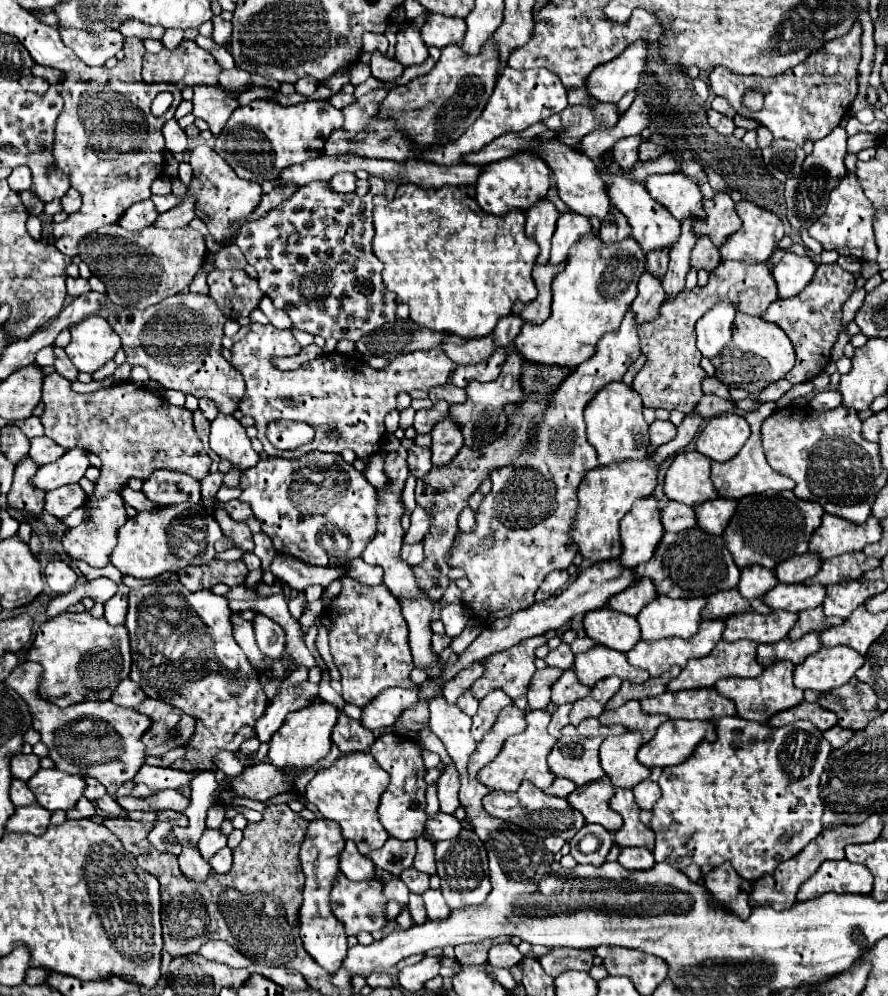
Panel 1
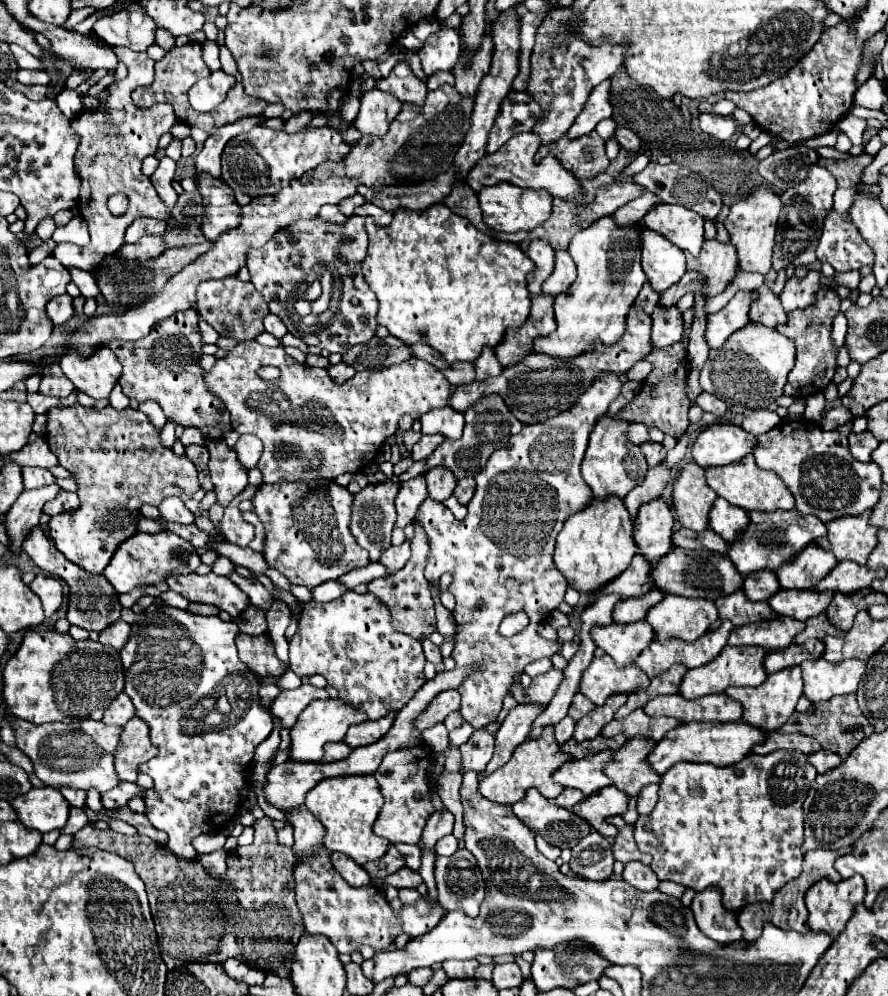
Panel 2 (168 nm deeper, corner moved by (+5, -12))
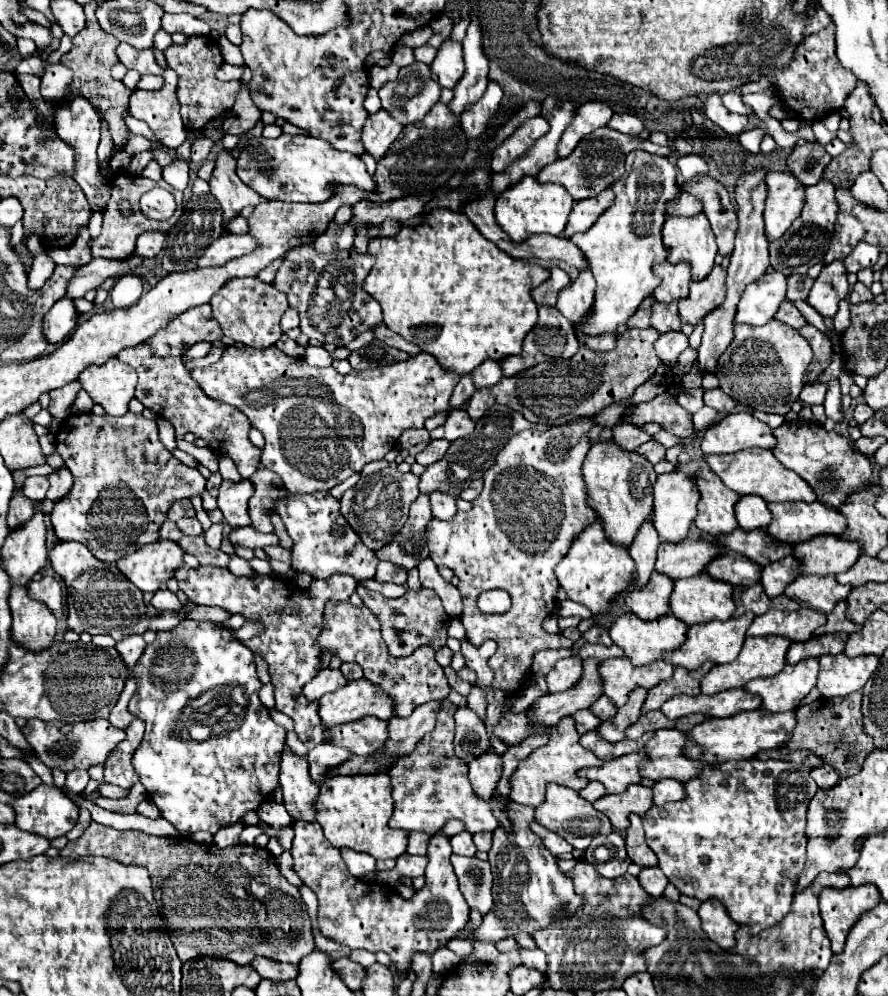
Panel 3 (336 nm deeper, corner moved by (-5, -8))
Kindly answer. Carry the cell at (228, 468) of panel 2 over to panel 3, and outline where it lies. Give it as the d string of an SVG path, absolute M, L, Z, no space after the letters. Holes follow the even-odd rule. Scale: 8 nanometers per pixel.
M224 479L218 493L218 509L224 515L224 521L232 527L250 525L248 521L248 499L254 493L254 485L248 479L228 481Z

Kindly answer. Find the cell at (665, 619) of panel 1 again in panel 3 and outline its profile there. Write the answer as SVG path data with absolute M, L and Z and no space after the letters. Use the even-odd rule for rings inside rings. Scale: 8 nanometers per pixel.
M700 575L674 581L674 593L668 605L672 615L686 625L698 625L716 619L726 621L734 613L732 587Z

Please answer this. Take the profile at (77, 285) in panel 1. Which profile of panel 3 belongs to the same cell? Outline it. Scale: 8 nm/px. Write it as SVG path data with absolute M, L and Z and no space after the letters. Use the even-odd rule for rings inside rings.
M62 297L52 305L48 311L48 317L44 317L44 335L50 339L50 343L66 339L72 329L78 323L78 311L74 307L74 301L68 297Z

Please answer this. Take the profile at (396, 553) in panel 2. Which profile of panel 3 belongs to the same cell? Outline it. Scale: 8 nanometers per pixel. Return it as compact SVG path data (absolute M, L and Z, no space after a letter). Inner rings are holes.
M380 561L378 569L376 569L376 579L378 581L392 581L392 583L406 583L408 579L408 571L402 569L400 565L392 563L392 561Z

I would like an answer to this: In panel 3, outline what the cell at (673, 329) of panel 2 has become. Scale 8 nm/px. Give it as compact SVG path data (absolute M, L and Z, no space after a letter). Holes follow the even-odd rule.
M668 331L668 333L662 333L656 341L656 353L658 357L668 363L668 365L674 365L678 355L688 347L688 337L682 333L682 331Z

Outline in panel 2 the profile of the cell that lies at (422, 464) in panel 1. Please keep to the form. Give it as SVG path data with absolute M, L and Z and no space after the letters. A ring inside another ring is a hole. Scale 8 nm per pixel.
M422 475L406 481L400 485L400 491L398 491L398 497L396 497L396 509L398 509L398 517L396 517L396 523L394 527L398 529L404 529L408 523L414 521L416 517L416 511L420 507L420 503L428 497L426 493L426 481Z

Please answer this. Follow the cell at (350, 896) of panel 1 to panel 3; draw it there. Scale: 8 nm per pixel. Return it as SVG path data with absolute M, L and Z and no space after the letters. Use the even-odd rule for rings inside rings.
M294 821L294 871L318 897L318 927L324 937L350 949L368 949L372 953L386 951L396 971L410 969L416 951L434 953L440 941L450 941L464 929L470 909L458 889L454 869L450 865L450 837L442 831L434 833L428 843L426 885L416 895L404 901L398 893L366 879L356 879L348 873L340 851L328 843L318 823Z

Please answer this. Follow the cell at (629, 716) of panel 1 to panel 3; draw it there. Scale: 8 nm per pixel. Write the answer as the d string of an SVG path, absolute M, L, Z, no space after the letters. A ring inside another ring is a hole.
M650 711L644 713L634 725L630 725L626 729L626 737L630 739L638 739L642 733L646 731L658 731L658 729L676 729L678 721L670 721L668 717L664 717L660 711Z

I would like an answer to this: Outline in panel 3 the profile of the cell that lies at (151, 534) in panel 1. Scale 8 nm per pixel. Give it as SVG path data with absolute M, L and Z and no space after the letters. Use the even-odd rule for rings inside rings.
M172 539L136 549L132 555L118 561L118 569L144 593L154 593L158 583L174 577L174 571L184 565L184 549Z

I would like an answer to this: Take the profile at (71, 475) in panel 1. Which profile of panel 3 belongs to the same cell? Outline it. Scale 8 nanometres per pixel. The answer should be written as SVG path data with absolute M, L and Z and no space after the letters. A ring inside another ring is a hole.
M38 503L38 509L34 513L34 517L30 521L26 521L24 525L16 527L10 531L10 535L6 537L4 541L4 569L8 569L10 577L12 577L12 585L28 585L28 581L46 565L46 559L48 559L48 549L46 549L46 525L44 525L44 511L40 509L40 503Z

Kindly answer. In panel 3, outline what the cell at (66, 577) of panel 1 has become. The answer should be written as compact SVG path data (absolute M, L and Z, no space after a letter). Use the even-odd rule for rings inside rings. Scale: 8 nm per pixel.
M44 575L38 581L30 581L28 583L28 591L34 599L46 603L52 611L60 611L64 607L62 601L62 583L56 577Z

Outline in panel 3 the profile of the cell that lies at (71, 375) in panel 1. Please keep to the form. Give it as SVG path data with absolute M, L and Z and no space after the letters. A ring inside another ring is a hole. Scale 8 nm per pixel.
M72 381L72 383L68 383L68 385L60 387L60 389L52 389L52 391L50 391L50 405L48 405L50 413L52 413L54 417L58 417L58 419L68 417L66 409L72 405L72 401L74 401L74 397L78 395L80 389L82 389L80 381Z

